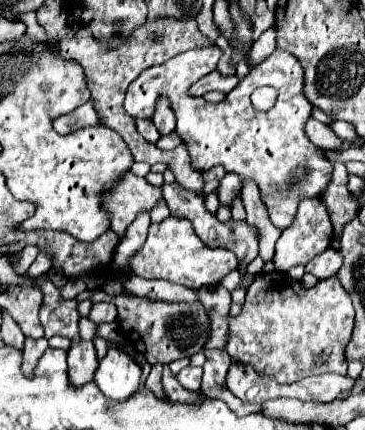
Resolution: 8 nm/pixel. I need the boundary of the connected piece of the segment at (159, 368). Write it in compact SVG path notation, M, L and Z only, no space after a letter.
M153 364L153 366L151 366L151 372L149 372L147 380L145 380L145 386L147 386L149 390L157 392L159 396L165 396L165 394L163 394L163 388L161 388L161 372L163 372L163 364Z

